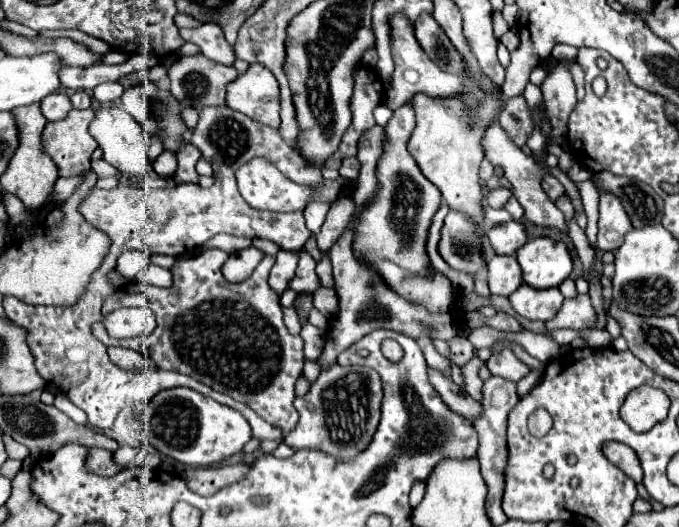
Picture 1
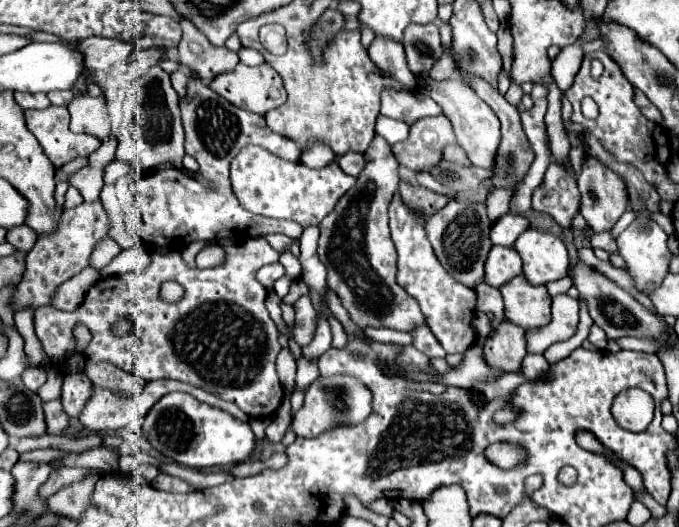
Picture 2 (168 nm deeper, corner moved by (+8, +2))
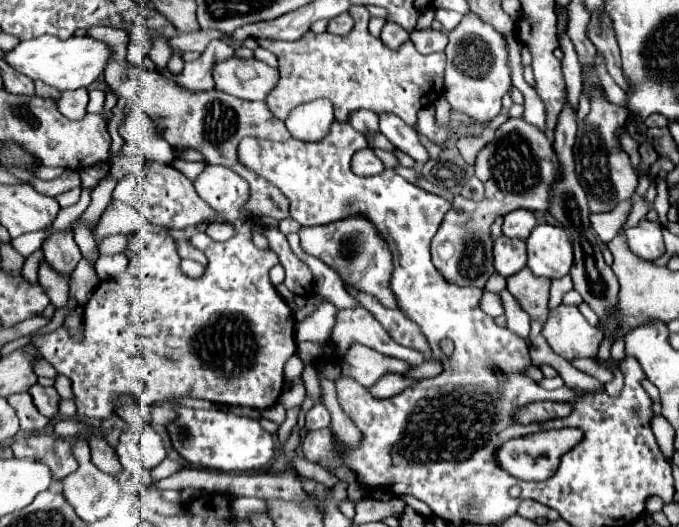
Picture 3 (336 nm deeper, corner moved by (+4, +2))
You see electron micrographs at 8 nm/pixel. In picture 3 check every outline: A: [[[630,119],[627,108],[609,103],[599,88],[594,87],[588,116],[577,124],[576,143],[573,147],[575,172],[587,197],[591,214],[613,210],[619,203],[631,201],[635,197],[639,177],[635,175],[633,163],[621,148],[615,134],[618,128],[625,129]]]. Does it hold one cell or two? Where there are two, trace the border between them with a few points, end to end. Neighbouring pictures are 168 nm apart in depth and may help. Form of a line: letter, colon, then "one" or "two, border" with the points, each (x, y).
A: one

